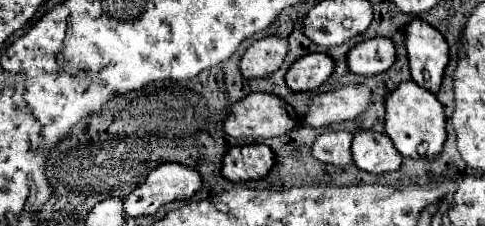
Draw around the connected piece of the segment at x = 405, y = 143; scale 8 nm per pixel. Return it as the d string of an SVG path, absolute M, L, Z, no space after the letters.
M403 81L387 95L385 109L387 109L385 133L391 137L395 149L403 157L419 157L417 145L421 141L429 141L429 151L427 151L429 159L433 159L441 153L441 147L447 139L445 113L443 113L443 105L437 101L437 97L431 91L425 91L425 87L421 87L413 81Z

